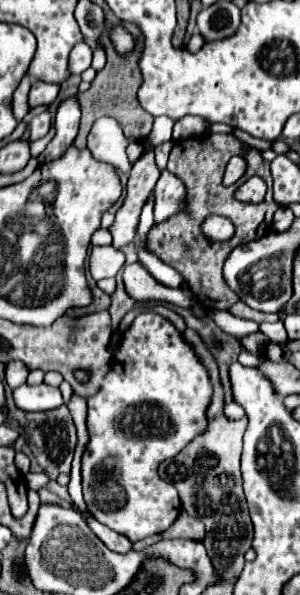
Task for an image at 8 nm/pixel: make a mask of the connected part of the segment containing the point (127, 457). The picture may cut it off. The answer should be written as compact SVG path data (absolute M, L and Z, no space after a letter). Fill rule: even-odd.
M143 311L141 315L137 315L137 319L133 321L133 325L123 333L123 339L117 347L117 353L113 355L111 359L111 367L113 371L105 377L103 385L101 385L101 391L93 397L87 399L87 405L89 405L89 411L87 411L87 429L89 429L89 443L87 443L87 449L83 453L83 467L81 467L81 473L83 473L83 497L85 497L85 503L87 503L87 511L103 525L107 525L109 529L125 535L131 543L139 541L139 539L145 539L149 535L155 535L155 533L163 533L167 531L179 517L181 513L181 501L179 501L179 495L177 491L173 489L173 485L165 485L165 481L157 475L157 467L163 459L169 459L173 455L177 455L195 435L203 433L205 431L205 411L209 407L209 399L211 399L211 383L209 383L209 377L207 377L207 371L205 367L199 363L197 355L193 353L193 349L183 341L183 335L167 321L163 319L161 315L153 313L153 311Z

